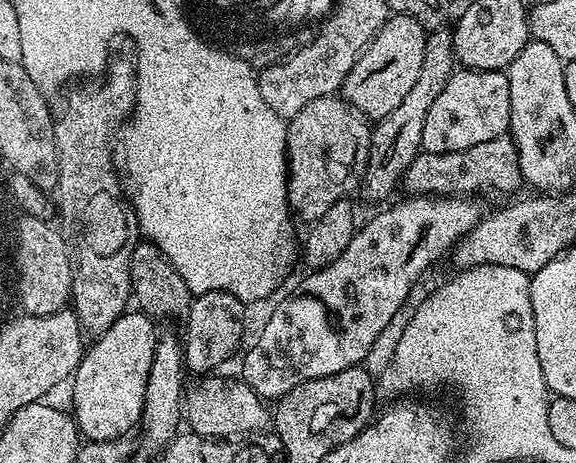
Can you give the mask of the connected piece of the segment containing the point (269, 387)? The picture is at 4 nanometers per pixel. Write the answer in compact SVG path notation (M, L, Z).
M405 196L405 199L403 199L402 202L397 202L397 203L396 202L397 201L394 201L392 204L389 204L389 205L394 204L394 206L386 205L384 208L381 208L381 209L386 208L386 210L379 211L378 214L375 215L374 218L371 219L370 222L366 224L366 226L364 223L364 225L362 225L360 228L357 229L357 231L353 234L353 239L351 240L351 244L347 244L347 248L344 250L342 254L340 254L339 260L335 260L331 264L327 264L326 266L324 266L322 270L313 270L312 272L309 272L309 275L307 275L306 278L303 279L302 282L299 283L298 286L294 288L293 294L287 295L286 298L283 299L282 302L279 303L278 306L275 307L274 310L270 312L269 319L266 320L265 327L262 328L261 335L259 335L257 338L257 343L255 343L254 346L251 347L250 350L246 352L245 359L243 359L241 362L241 374L243 377L245 377L242 378L244 385L251 387L254 390L254 392L256 392L257 395L260 396L261 399L263 400L279 399L282 396L284 396L287 392L291 392L291 388L295 388L295 384L303 384L307 380L315 380L319 376L335 376L335 372L343 372L343 368L351 368L352 366L362 365L362 363L366 361L364 358L367 357L368 354L372 352L373 345L375 345L376 342L380 340L381 333L383 333L384 330L387 329L388 326L392 324L393 317L395 317L396 314L400 312L401 305L403 305L404 302L408 300L409 293L411 293L413 290L413 285L415 285L416 282L419 281L420 278L423 277L424 274L428 272L429 266L435 265L436 262L439 261L440 258L444 256L444 254L446 257L446 255L448 255L450 251L452 251L453 247L456 246L457 241L460 240L464 236L464 234L466 234L467 232L471 232L471 228L475 228L476 226L478 226L481 223L481 219L483 217L483 209L481 210L480 204L477 203L480 201L478 201L478 199L473 196Z

